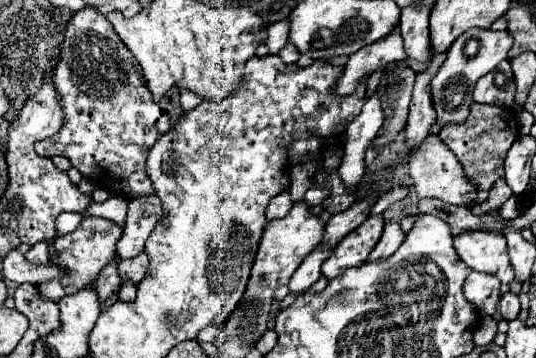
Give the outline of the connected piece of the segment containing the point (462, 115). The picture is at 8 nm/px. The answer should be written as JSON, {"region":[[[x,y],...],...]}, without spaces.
{"region":[[[469,29],[447,51],[447,59],[439,73],[431,79],[431,101],[437,111],[437,123],[445,125],[461,125],[467,121],[469,107],[473,103],[473,89],[479,77],[491,73],[501,61],[507,59],[509,49],[513,47],[513,37],[507,31],[491,31],[491,29]]]}

